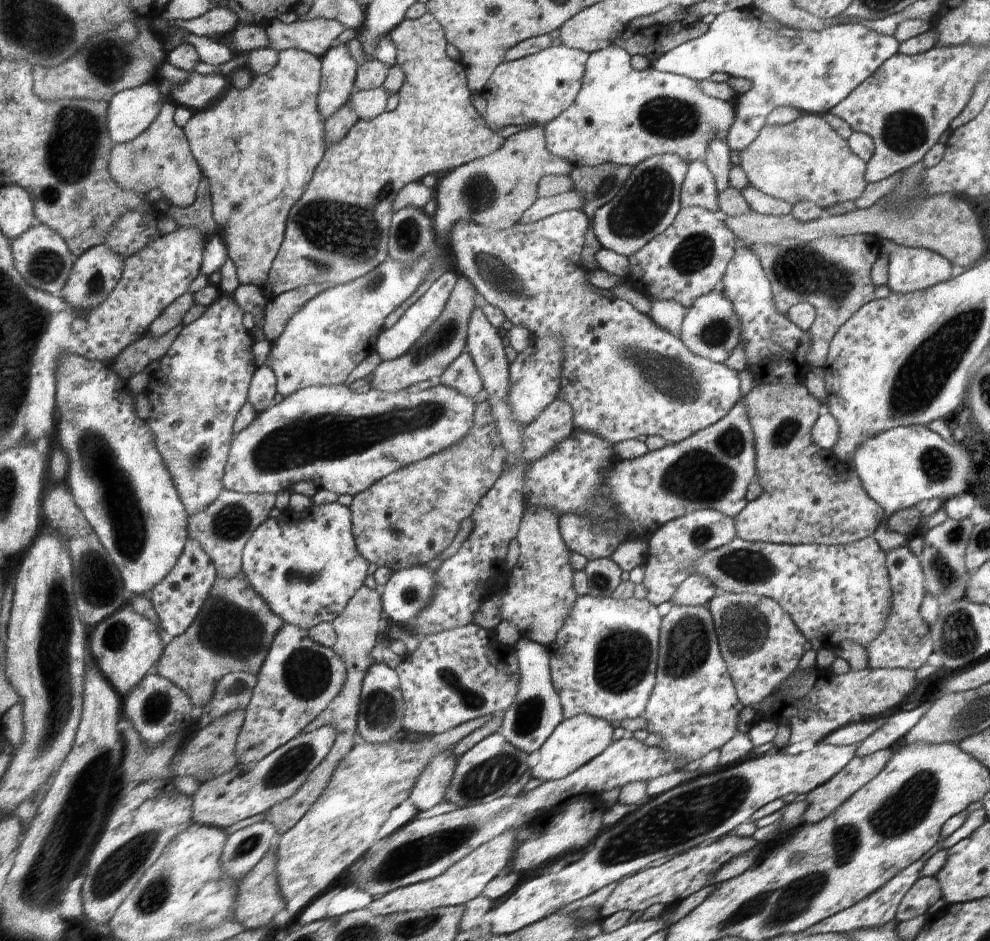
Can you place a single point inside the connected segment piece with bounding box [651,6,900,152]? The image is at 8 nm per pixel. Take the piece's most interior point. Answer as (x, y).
(812, 71)

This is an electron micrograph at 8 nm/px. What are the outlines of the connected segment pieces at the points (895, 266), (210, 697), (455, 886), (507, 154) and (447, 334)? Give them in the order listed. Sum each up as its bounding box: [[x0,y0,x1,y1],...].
[[880,239,953,294],[158,570,283,708],[368,829,517,914],[432,126,574,247],[371,275,481,392]]

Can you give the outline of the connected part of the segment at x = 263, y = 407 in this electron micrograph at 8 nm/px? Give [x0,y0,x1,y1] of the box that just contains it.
[248,364,278,414]

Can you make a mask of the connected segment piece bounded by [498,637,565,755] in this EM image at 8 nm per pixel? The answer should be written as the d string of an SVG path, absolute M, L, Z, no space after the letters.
M523 637L518 640L514 650L519 664L519 693L511 707L502 713L498 732L515 748L528 752L528 755L536 755L564 721L563 708L560 708L562 700L558 700L558 690L550 680L550 650Z

